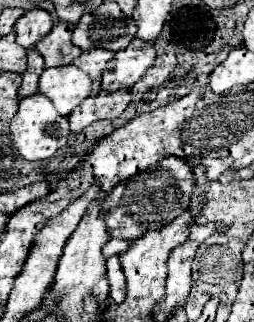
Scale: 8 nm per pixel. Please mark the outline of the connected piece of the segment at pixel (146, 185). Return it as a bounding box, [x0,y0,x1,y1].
[104,157,196,239]

